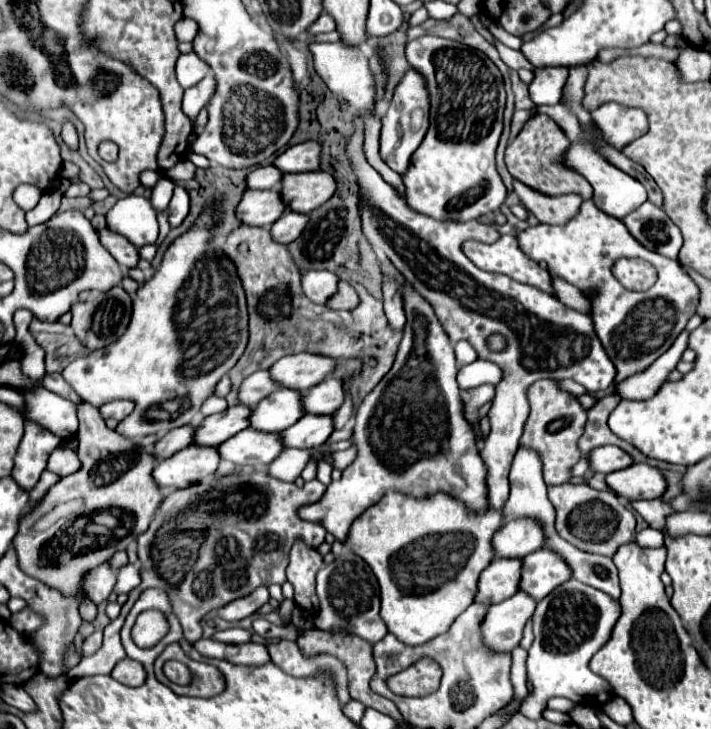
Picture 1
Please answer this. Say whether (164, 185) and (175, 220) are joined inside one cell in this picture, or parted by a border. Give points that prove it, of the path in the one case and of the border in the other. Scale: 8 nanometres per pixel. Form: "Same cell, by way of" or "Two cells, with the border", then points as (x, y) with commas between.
Two cells, with the border (167, 210), (176, 184)

